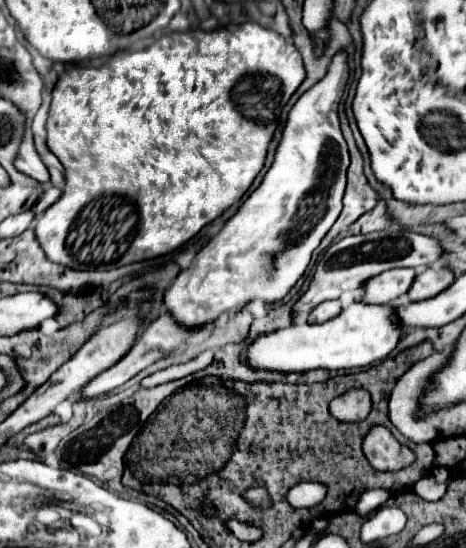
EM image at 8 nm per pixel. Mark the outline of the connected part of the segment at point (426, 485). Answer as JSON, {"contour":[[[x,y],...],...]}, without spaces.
{"contour":[[[425,477],[423,481],[419,481],[415,485],[415,493],[423,499],[429,499],[429,501],[437,501],[445,495],[447,491],[447,481],[445,483],[435,483],[433,477]]]}

